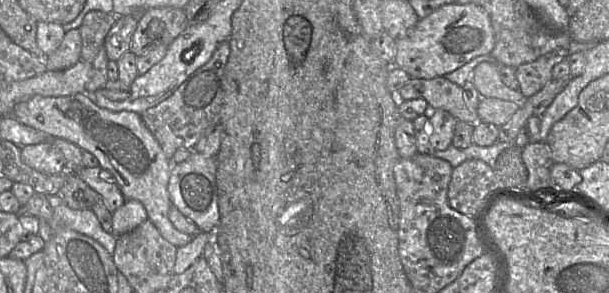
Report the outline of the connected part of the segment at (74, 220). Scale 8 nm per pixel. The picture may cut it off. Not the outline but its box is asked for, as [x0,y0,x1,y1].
[53,203,117,253]

